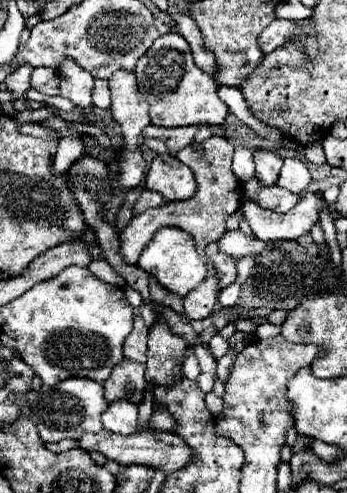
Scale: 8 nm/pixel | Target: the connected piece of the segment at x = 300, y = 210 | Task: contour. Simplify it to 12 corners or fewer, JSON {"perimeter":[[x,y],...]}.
{"perimeter":[[321,194],[285,214],[243,204],[259,240],[297,240],[319,222]]}

